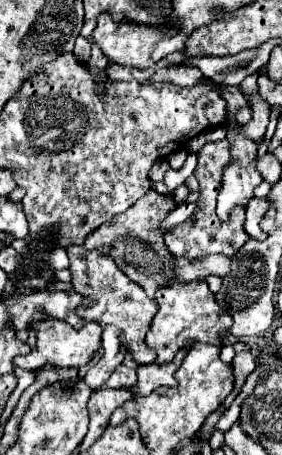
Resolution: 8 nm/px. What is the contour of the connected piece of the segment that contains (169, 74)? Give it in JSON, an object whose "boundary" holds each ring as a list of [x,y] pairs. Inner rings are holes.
{"boundary":[[[173,66],[173,68],[161,68],[157,70],[157,74],[153,74],[151,80],[147,82],[173,82],[173,84],[181,84],[181,86],[193,86],[193,82],[197,82],[199,78],[205,78],[199,68],[193,66]]]}

